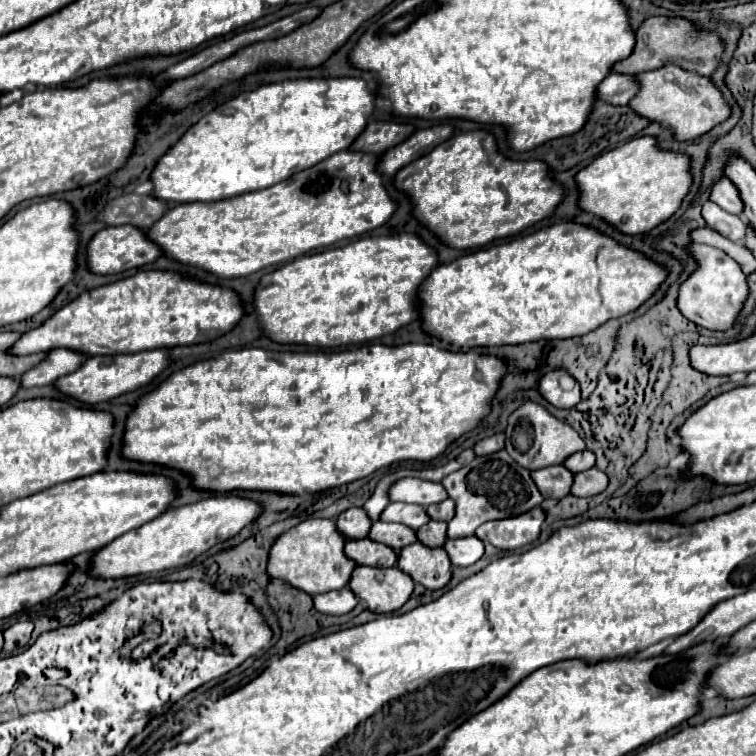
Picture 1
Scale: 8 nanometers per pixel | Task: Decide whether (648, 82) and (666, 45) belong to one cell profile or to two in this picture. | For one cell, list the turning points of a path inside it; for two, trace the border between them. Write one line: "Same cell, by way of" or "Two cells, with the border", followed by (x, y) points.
Two cells, with the border (634, 76), (660, 69), (668, 64), (680, 67), (683, 71), (690, 72), (690, 74), (702, 75), (703, 77), (710, 76)

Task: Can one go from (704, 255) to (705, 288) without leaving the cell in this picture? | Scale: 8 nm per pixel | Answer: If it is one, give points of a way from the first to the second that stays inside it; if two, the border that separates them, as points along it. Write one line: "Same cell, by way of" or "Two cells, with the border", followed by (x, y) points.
Same cell, by way of (708, 272)

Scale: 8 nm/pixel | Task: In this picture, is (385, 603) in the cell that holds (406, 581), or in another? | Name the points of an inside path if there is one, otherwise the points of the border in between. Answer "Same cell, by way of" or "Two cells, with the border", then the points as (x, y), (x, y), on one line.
Same cell, by way of (388, 606)

